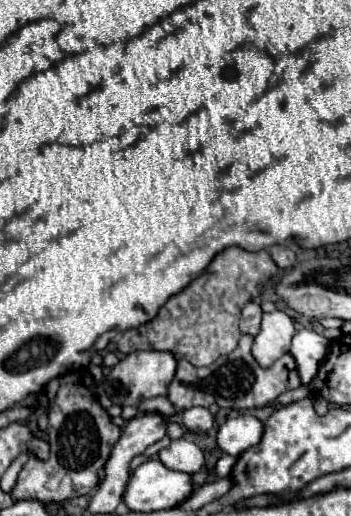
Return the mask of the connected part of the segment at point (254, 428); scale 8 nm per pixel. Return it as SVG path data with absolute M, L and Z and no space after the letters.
M238 415L226 419L218 431L218 447L234 457L240 457L248 447L258 443L262 437L262 421L252 415Z

